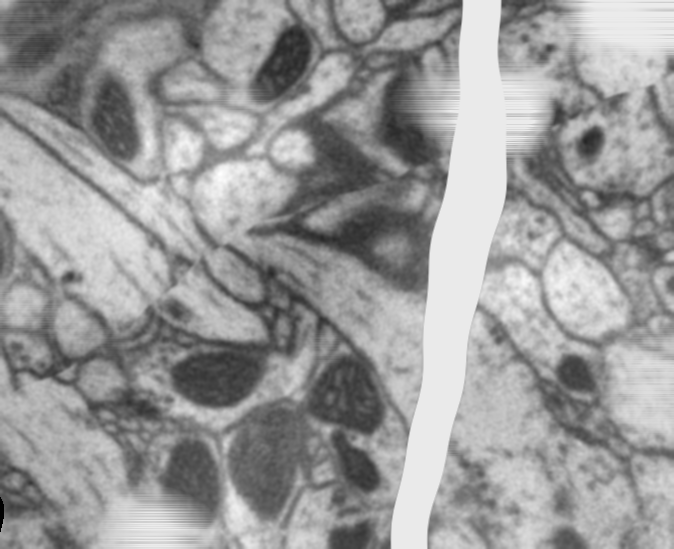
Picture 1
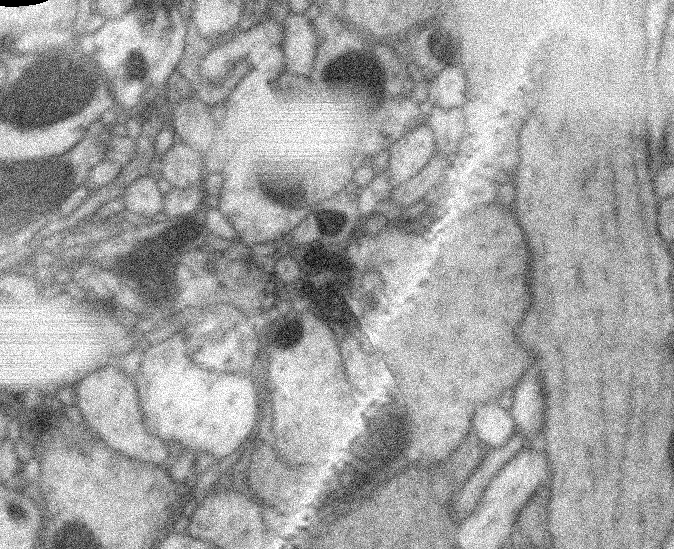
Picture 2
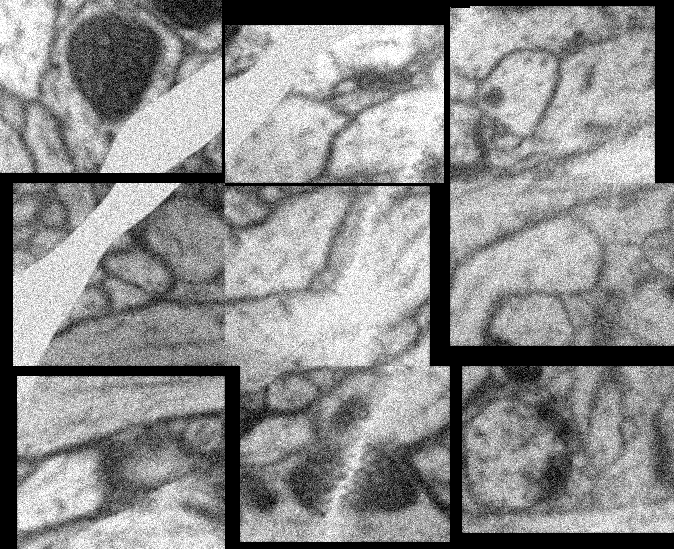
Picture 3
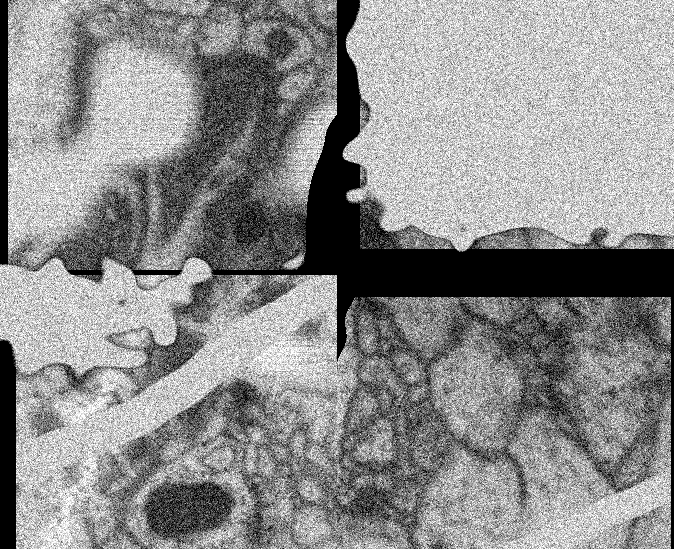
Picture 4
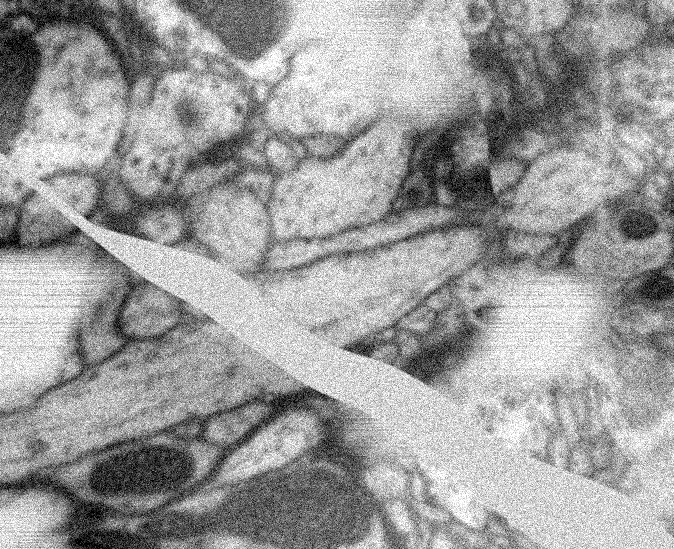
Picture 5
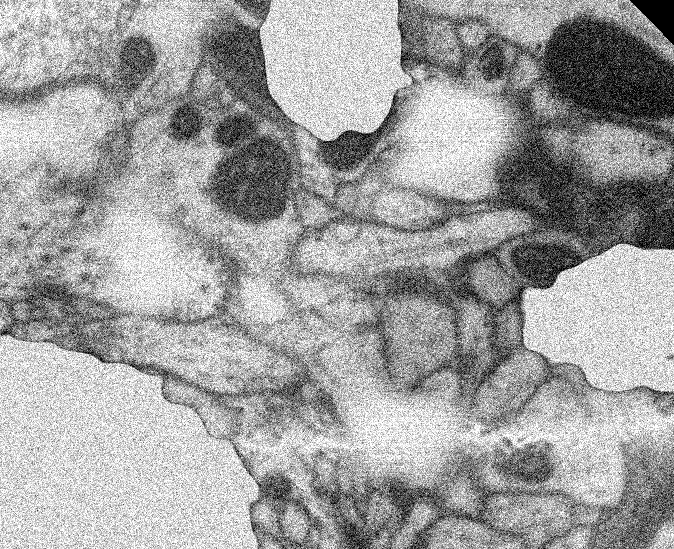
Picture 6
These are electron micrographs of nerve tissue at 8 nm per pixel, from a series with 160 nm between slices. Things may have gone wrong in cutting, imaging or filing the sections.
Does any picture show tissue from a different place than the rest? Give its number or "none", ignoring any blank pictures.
2

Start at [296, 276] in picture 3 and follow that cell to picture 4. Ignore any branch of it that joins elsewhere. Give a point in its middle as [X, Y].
[572, 507]

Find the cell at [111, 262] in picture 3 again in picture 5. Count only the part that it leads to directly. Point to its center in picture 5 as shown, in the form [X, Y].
[150, 311]

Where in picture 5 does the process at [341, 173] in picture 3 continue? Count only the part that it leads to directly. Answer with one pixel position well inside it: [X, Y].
[446, 38]

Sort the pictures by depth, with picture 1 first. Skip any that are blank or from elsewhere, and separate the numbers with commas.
1, 6, 4, 5, 3

